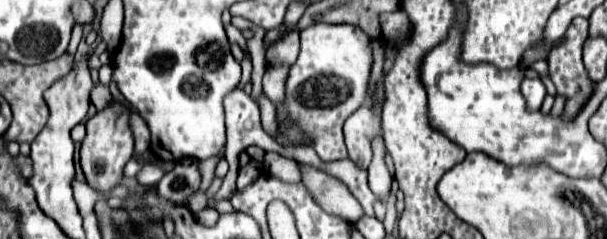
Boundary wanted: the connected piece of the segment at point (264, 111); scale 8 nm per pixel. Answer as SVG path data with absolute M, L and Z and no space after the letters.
M265 94L261 96L259 104L261 104L261 122L263 122L263 126L265 126L265 132L273 136L275 130L277 130L277 124L275 124L275 108L273 108L273 104L267 100Z

